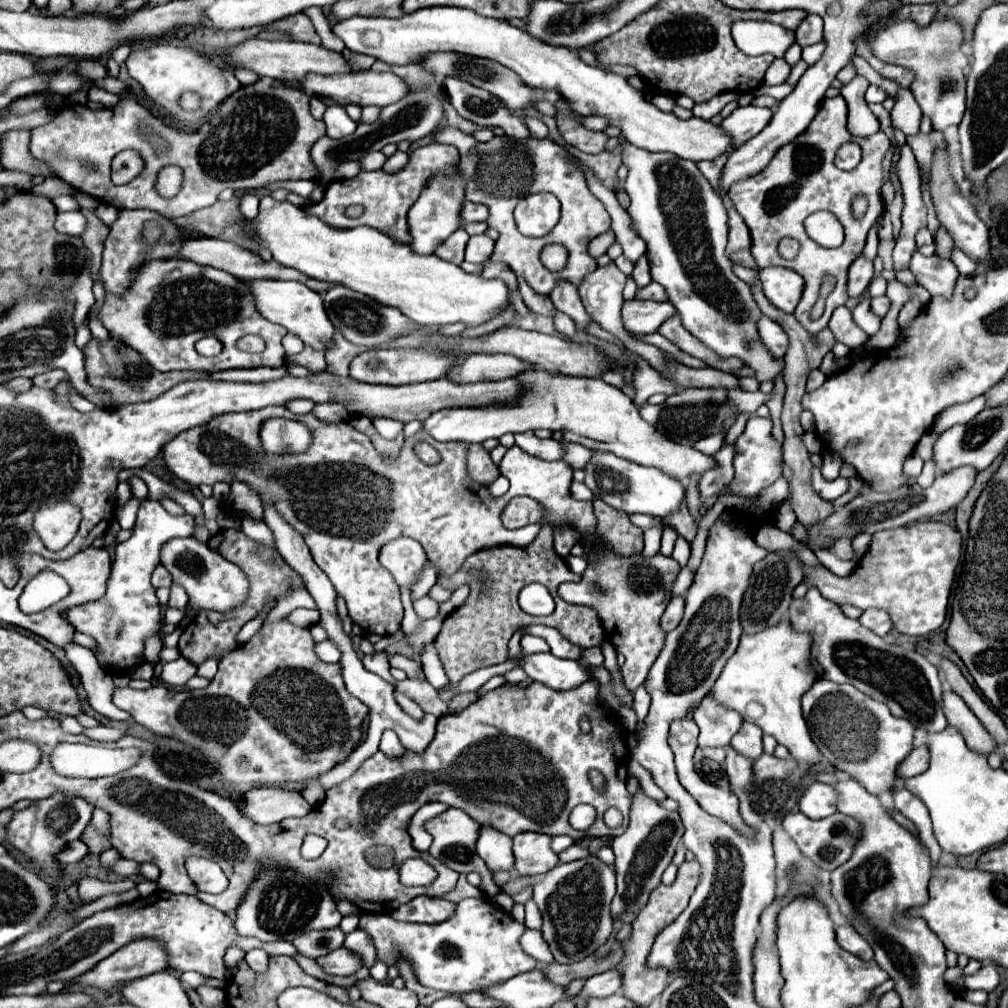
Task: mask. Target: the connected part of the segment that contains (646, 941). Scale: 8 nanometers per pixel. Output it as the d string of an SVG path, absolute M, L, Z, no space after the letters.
M684 861L672 885L660 885L652 891L648 905L638 913L636 921L632 923L634 927L632 937L622 941L622 949L626 951L622 963L618 963L618 971L622 971L622 989L626 999L638 1003L638 1007L648 1007L654 1001L654 997L658 997L664 991L664 987L670 983L670 973L664 967L648 967L646 959L648 959L648 953L652 951L652 943L656 935L662 929L666 929L670 923L674 923L674 919L686 909L688 899L694 893L694 887L698 885L698 879L700 879L700 863Z

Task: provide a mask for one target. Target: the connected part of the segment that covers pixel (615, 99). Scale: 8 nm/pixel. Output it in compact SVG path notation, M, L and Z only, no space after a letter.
M426 7L400 19L352 17L334 25L334 33L346 43L348 49L396 65L406 65L410 61L418 63L430 51L458 51L498 61L500 65L518 73L528 87L558 91L574 113L584 117L606 117L608 125L618 127L628 143L646 151L668 151L682 159L704 161L722 155L730 147L730 137L722 131L722 127L696 117L682 121L674 113L664 113L646 101L642 91L634 89L624 77L586 65L578 57L578 51L542 43L526 31L508 25L506 21L476 15L470 9Z

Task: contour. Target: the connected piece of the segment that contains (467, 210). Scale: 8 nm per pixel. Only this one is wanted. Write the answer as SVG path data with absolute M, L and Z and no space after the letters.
M466 201L462 205L462 223L470 223L470 221L486 221L488 219L488 209L484 205L478 203L470 203Z

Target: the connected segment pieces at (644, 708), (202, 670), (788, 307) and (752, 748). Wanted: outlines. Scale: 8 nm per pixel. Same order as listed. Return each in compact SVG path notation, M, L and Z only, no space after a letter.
M638 687L634 691L634 711L638 715L638 725L636 725L636 741L638 741L638 727L642 725L642 719L648 715L648 707L650 707L650 695L644 687Z
M208 659L208 661L204 661L202 665L198 665L196 675L198 675L198 677L212 679L212 677L216 675L216 665L218 665L218 659Z
M786 267L760 269L758 277L762 281L764 295L778 309L786 313L794 313L804 289L804 279L794 269L786 269Z
M744 721L738 733L732 737L730 745L742 755L750 759L758 759L762 755L762 729L754 723Z

